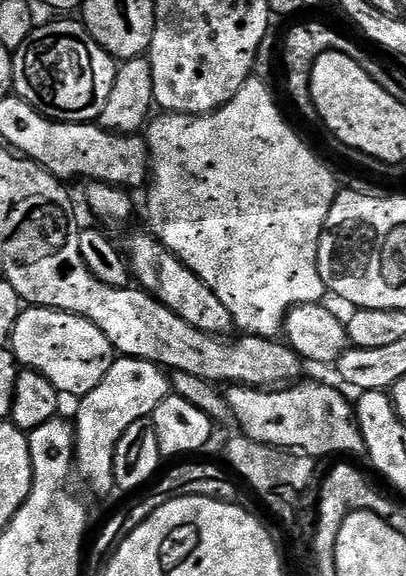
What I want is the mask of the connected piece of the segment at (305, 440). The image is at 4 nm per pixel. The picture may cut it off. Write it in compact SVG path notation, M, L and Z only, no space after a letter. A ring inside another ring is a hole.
M302 380L290 387L275 389L231 385L225 391L225 400L232 412L233 421L240 426L239 431L259 444L268 444L271 448L281 450L299 450L303 455L313 458L332 455L344 458L347 452L352 456L364 452L364 439L356 424L353 405L350 402L348 404L343 394L328 384Z

